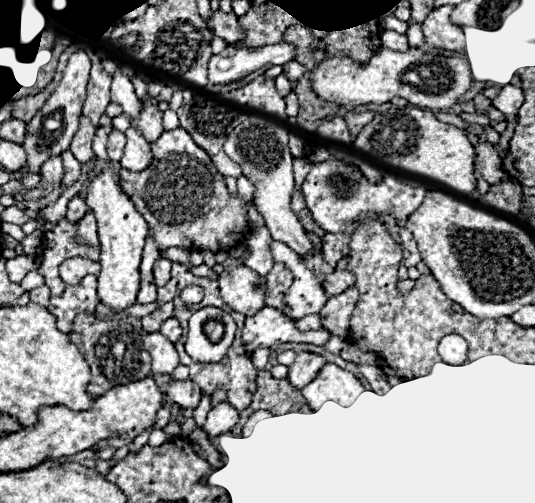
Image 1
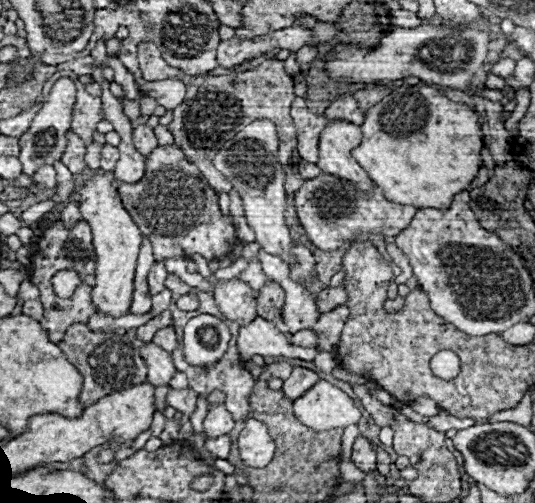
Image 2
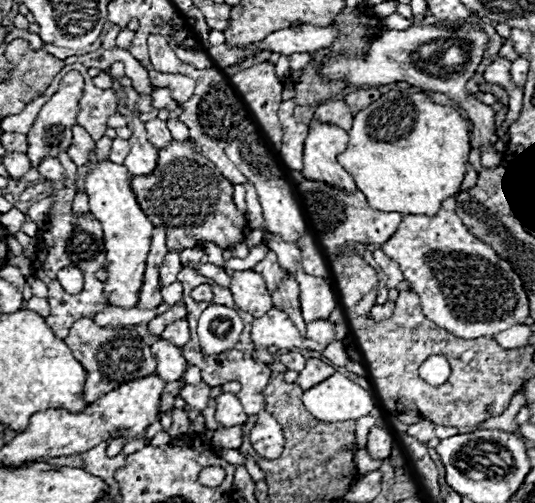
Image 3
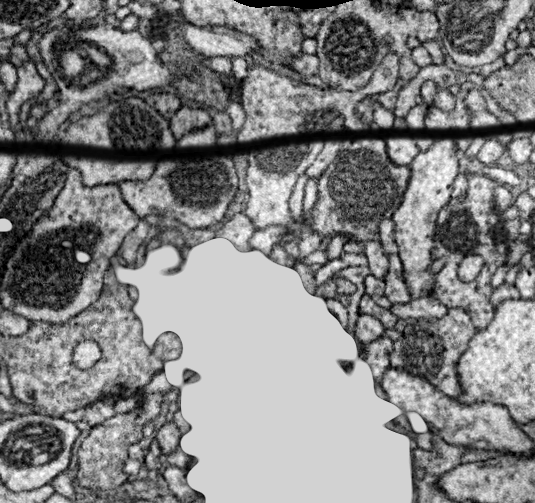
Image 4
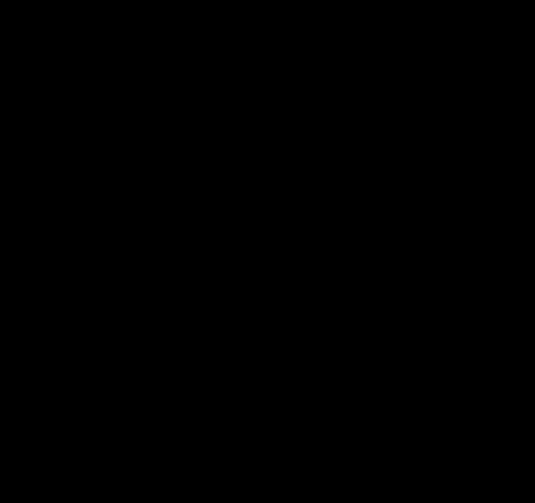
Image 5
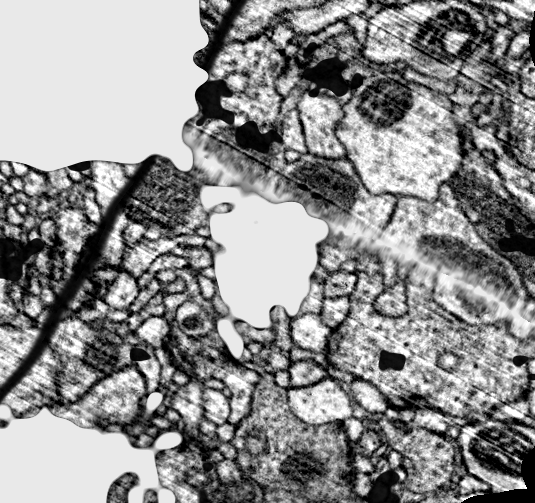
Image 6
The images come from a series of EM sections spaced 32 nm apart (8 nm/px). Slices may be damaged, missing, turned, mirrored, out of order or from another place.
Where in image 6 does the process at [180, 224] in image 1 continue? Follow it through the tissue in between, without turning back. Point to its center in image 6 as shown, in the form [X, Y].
[172, 200]

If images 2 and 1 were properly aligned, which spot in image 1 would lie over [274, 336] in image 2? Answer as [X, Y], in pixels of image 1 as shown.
[281, 322]

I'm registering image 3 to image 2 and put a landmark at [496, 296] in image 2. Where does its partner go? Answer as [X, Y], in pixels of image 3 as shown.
[489, 300]

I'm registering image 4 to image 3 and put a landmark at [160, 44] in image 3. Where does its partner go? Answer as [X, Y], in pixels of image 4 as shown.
[385, 65]

